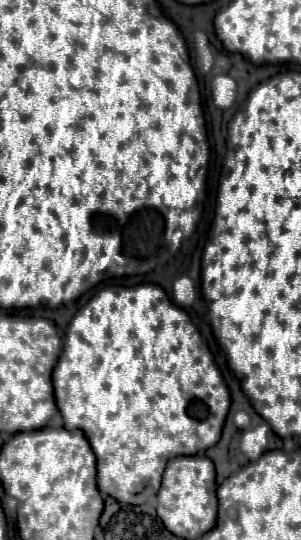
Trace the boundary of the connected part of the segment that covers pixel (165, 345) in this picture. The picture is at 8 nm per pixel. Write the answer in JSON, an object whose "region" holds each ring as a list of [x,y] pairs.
{"region":[[[143,284],[143,286],[135,286],[135,288],[121,288],[121,286],[107,286],[103,288],[97,296],[93,296],[85,308],[81,308],[65,334],[65,344],[63,344],[63,352],[59,356],[59,362],[53,370],[53,390],[55,390],[55,400],[57,400],[57,408],[61,410],[63,416],[63,428],[65,430],[83,430],[85,438],[89,440],[95,458],[97,458],[97,488],[101,494],[107,494],[111,498],[115,498],[117,502],[123,504],[145,504],[149,498],[157,496],[159,484],[161,484],[161,476],[163,470],[167,466],[167,462],[175,456],[195,456],[205,452],[207,448],[211,448],[213,444],[217,444],[217,440],[221,438],[221,428],[225,422],[225,416],[229,412],[229,390],[221,378],[221,372],[217,370],[213,356],[207,348],[207,344],[201,340],[199,330],[191,324],[189,316],[185,310],[181,310],[179,306],[175,306],[169,296],[155,284]]]}

